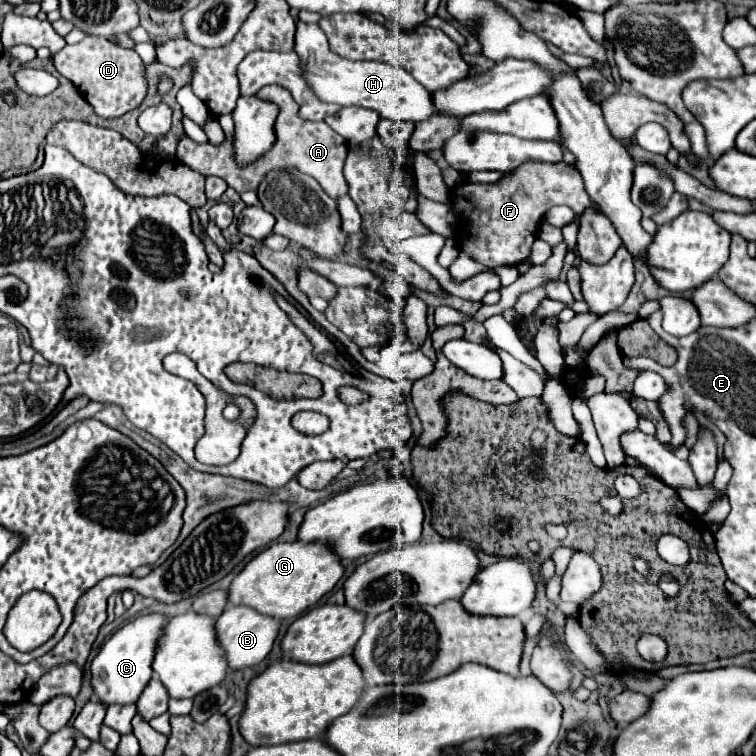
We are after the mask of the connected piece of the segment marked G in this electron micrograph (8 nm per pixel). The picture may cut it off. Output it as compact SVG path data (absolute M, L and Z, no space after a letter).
M273 543L255 555L229 585L229 605L247 605L275 619L299 617L329 593L343 577L343 565L337 555L319 543Z

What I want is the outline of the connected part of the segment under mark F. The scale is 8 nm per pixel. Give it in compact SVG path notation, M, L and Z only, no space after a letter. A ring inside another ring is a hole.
M561 161L561 163L525 163L517 171L507 173L501 181L489 185L489 183L471 183L463 181L449 189L449 203L457 215L459 221L459 245L463 251L469 251L477 263L487 267L501 267L501 265L517 265L525 259L529 259L531 243L537 237L537 227L543 219L543 215L555 207L555 205L567 205L577 215L591 205L591 199L585 191L583 179L577 171L577 167Z

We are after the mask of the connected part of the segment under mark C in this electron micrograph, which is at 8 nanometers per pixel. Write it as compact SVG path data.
M159 613L151 615L141 615L133 619L131 623L123 625L117 633L113 633L97 653L97 657L91 661L91 687L93 687L93 697L97 697L99 703L109 707L111 703L117 705L131 705L139 699L141 691L153 677L151 671L151 661L155 655L157 639L161 637L165 617Z

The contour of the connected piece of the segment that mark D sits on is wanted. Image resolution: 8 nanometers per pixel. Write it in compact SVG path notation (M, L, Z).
M85 37L75 45L65 45L53 55L53 65L79 89L83 99L95 109L99 117L121 117L127 111L139 107L147 97L147 77L141 57L131 49L113 45L107 39Z

